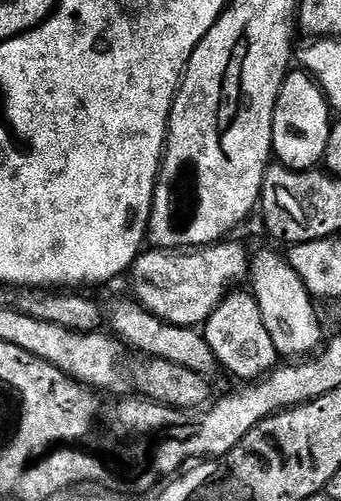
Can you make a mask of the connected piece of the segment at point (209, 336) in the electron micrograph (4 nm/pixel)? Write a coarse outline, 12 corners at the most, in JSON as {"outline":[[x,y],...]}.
{"outline":[[232,291],[204,326],[214,360],[253,383],[279,364],[253,292]]}

